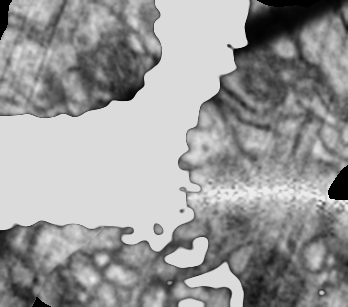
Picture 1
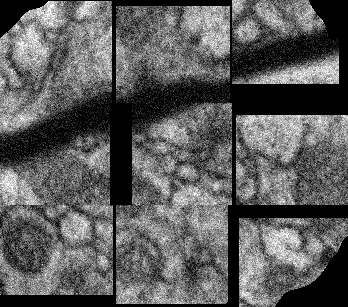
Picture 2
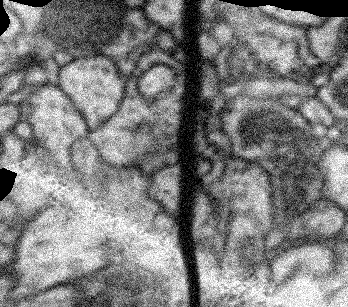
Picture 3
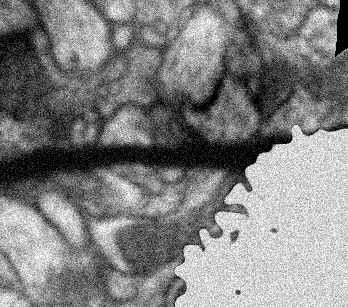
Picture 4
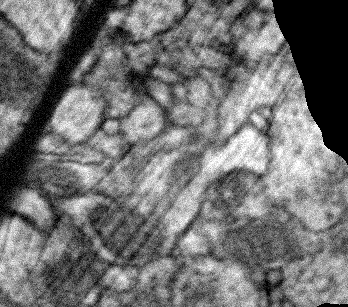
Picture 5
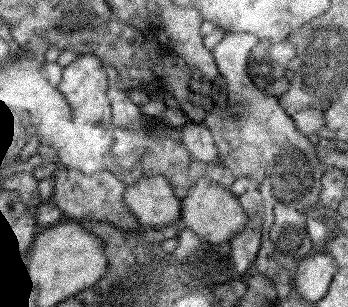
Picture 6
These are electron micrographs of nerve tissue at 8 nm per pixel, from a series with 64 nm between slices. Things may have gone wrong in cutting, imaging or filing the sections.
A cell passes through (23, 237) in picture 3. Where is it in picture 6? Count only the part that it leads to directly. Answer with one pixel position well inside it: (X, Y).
(66, 259)

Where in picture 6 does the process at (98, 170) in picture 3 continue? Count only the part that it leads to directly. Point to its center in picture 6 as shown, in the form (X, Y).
(99, 197)

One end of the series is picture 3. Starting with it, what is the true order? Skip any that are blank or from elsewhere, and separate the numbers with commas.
3, 1, 2, 4, 5, 6

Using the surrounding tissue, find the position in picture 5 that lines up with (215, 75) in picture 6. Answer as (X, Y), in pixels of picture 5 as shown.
(225, 134)

